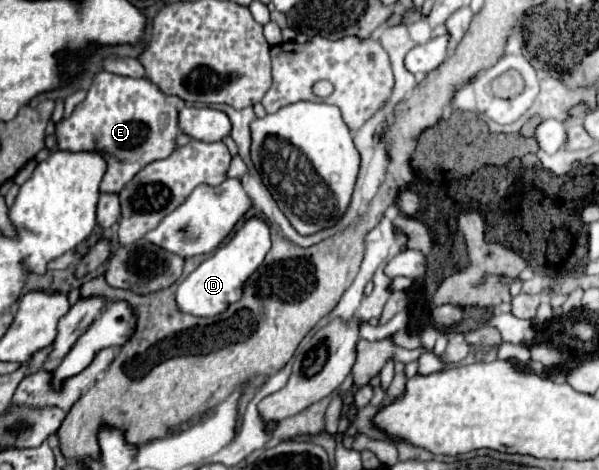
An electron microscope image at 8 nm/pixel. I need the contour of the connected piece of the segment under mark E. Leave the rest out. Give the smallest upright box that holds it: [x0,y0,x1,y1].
[56,71,178,193]

